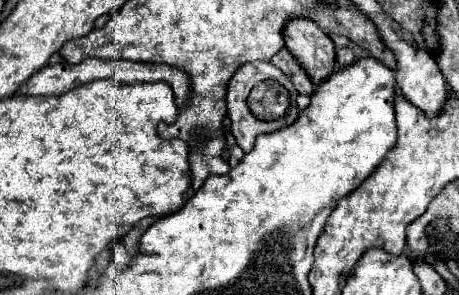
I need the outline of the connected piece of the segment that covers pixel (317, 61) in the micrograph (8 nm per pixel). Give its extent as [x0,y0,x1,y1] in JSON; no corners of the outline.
[284,16,336,84]

